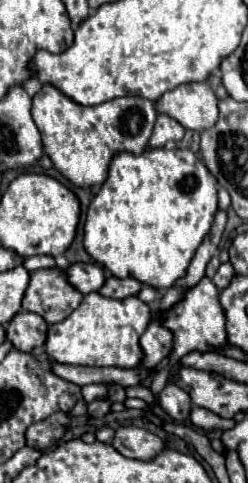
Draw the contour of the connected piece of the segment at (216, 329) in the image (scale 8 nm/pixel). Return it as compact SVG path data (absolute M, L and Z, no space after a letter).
M202 278L200 284L190 288L186 292L186 298L180 300L170 312L160 314L164 318L164 326L172 330L174 334L174 350L172 350L172 364L178 364L178 360L190 352L210 352L220 350L228 346L226 340L226 316L222 312L218 290L212 284L210 278Z

